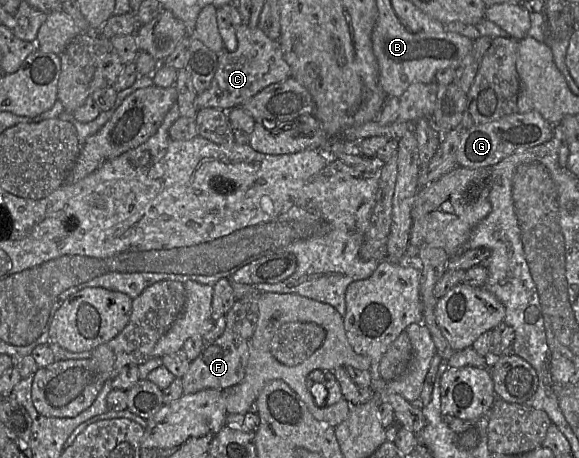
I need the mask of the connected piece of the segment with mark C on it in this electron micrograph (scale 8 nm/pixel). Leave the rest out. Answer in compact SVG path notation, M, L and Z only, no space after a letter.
M241 23L236 29L238 46L235 51L224 49L218 54L218 67L208 89L195 99L197 109L218 108L228 111L241 106L270 84L291 77L291 69L283 57L279 40L268 38L263 31Z

